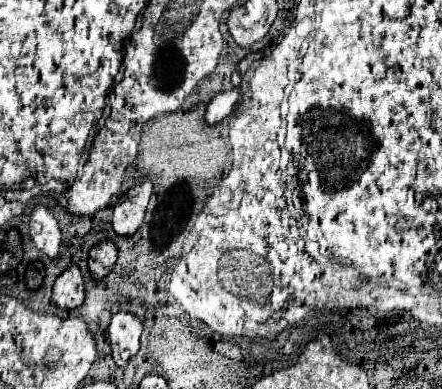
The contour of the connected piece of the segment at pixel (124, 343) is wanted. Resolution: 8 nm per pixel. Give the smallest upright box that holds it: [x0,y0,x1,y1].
[108,311,142,367]

